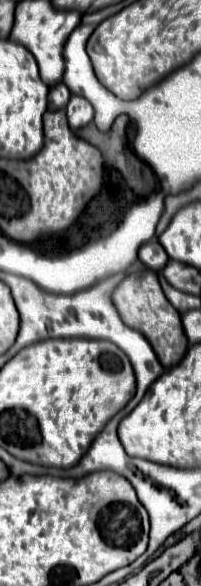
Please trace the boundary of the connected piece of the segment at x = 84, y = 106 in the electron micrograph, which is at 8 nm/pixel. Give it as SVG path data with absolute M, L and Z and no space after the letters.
M72 95L68 105L66 105L66 115L68 115L68 123L70 123L70 129L76 131L84 125L88 125L94 117L94 109L90 105L90 101L86 101L84 97L80 95Z

